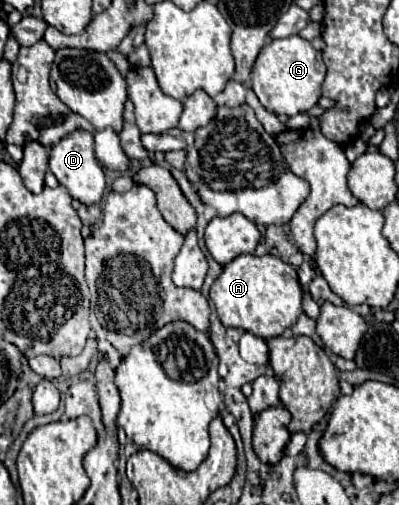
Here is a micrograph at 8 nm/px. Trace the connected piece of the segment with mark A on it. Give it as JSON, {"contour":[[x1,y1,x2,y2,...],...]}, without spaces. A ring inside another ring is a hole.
{"contour":[[242,254,228,262,210,288,210,298,224,326,242,328,264,340,280,336,302,314,302,292,296,270,284,260,264,254]]}

